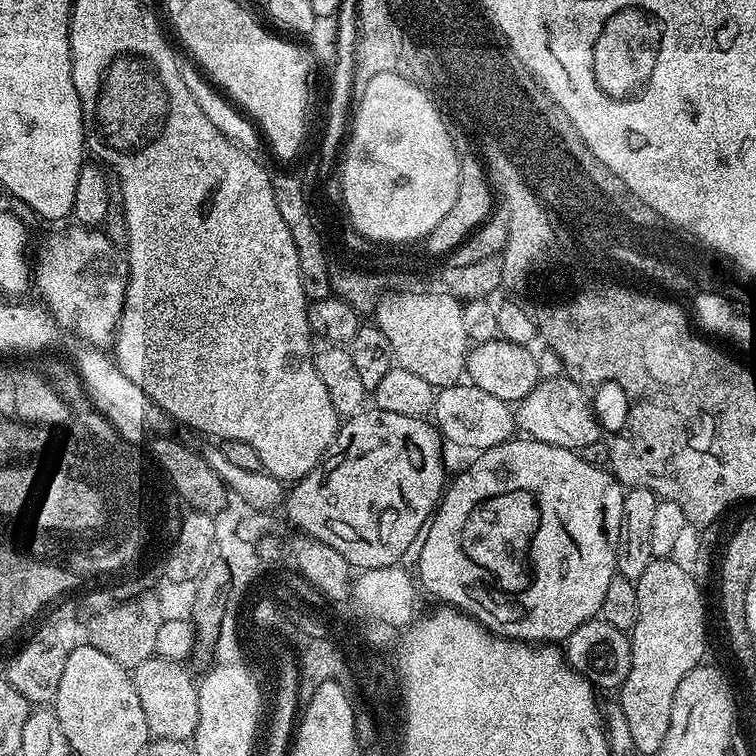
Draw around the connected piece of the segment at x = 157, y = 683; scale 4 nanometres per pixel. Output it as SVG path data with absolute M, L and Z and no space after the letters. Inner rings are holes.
M152 657L132 670L133 684L142 710L145 711L149 733L157 739L191 739L198 722L197 683L184 666L175 660Z

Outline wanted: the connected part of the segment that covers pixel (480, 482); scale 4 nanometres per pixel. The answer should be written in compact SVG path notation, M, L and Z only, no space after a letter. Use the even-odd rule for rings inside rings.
M531 438L506 440L481 451L475 458L477 460L465 472L457 474L453 484L451 481L445 487L440 502L436 505L436 510L432 513L432 518L426 525L426 531L419 541L420 557L417 558L416 570L414 569L419 587L424 592L428 591L436 602L459 608L461 612L473 616L483 628L506 640L522 640L537 646L552 646L557 642L567 641L568 636L574 634L574 630L578 630L578 626L582 626L600 612L610 580L617 574L616 542L620 535L622 502L626 491L624 485L607 467L586 462L580 457L579 451L562 446L550 446L546 442L538 442Z

